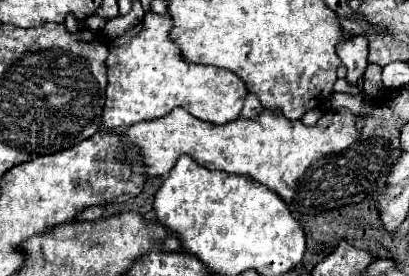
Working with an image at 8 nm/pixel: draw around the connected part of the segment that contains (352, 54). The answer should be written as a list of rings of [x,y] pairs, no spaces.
[[[354,37],[354,41],[342,41],[336,45],[336,53],[348,69],[348,83],[356,85],[368,65],[368,41],[364,37]]]

